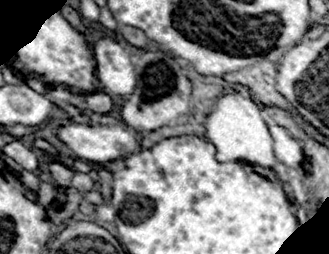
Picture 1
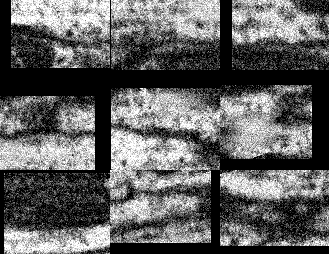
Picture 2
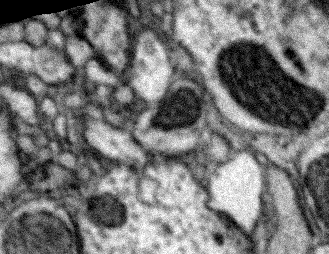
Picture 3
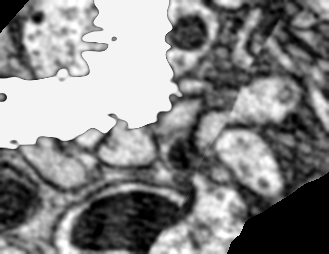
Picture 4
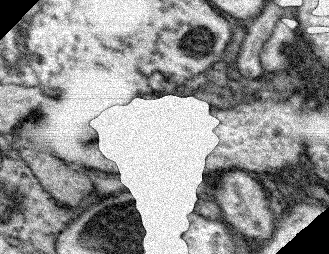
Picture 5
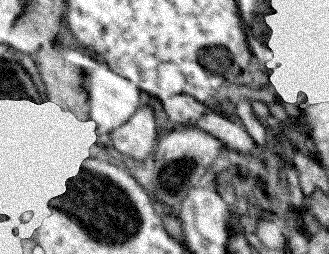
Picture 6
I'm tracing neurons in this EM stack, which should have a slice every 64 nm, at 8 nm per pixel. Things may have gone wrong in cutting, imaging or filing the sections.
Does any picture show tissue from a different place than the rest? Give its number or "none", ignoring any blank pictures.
2

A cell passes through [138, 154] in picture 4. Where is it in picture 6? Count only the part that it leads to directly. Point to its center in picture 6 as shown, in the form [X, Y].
[137, 138]

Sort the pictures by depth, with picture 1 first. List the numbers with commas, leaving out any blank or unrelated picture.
1, 3, 6, 4, 5

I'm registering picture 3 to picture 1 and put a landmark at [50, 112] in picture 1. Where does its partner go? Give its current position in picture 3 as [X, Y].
[75, 87]

